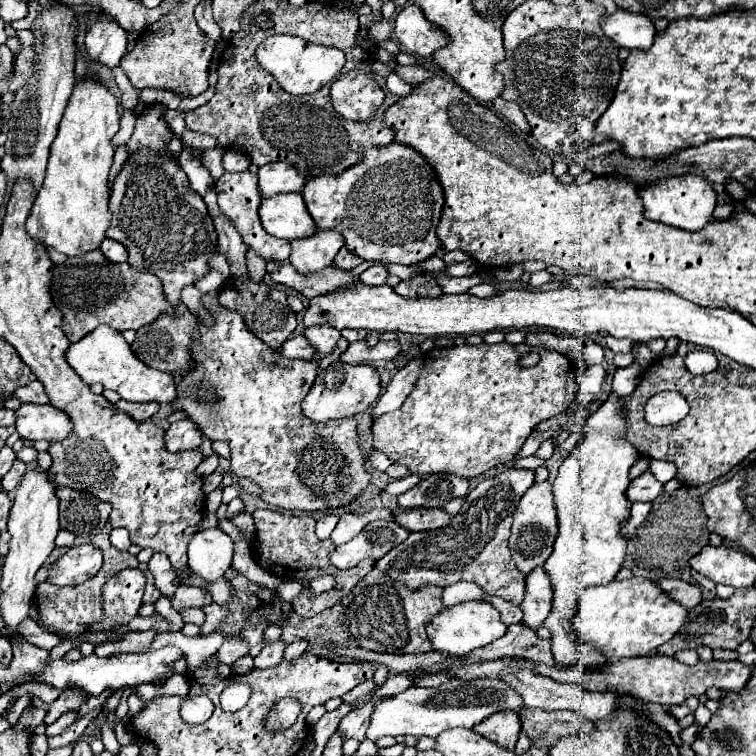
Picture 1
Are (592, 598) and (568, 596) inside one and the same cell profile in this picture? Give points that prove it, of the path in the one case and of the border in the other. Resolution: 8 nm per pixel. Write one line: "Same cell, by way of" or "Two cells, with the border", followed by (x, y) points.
Two cells, with the border (580, 637), (574, 626), (574, 618), (579, 610), (579, 601), (584, 590), (588, 586), (606, 585), (615, 580)

